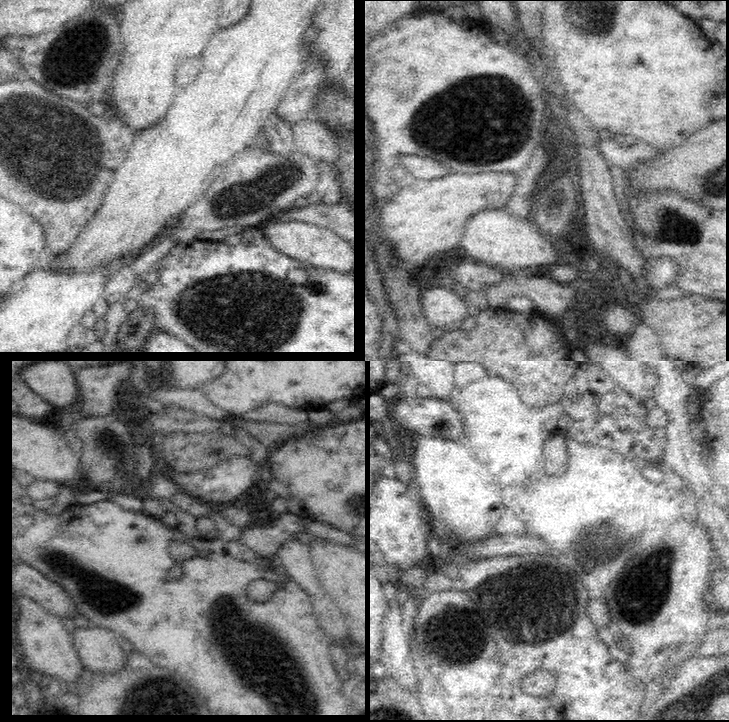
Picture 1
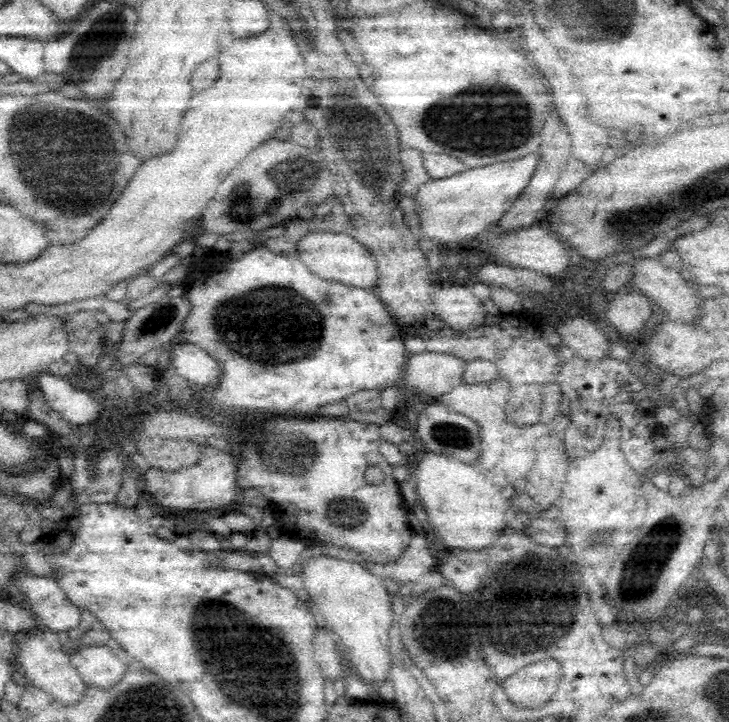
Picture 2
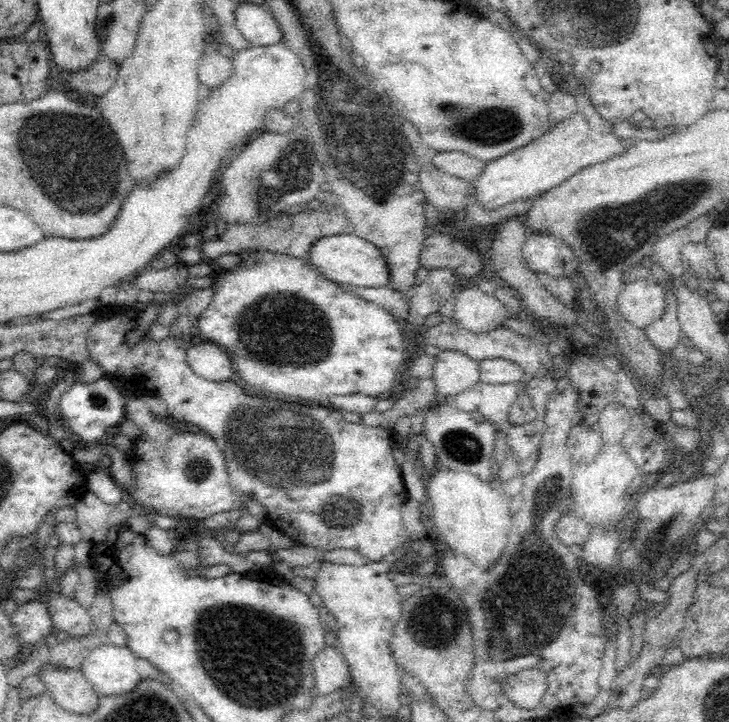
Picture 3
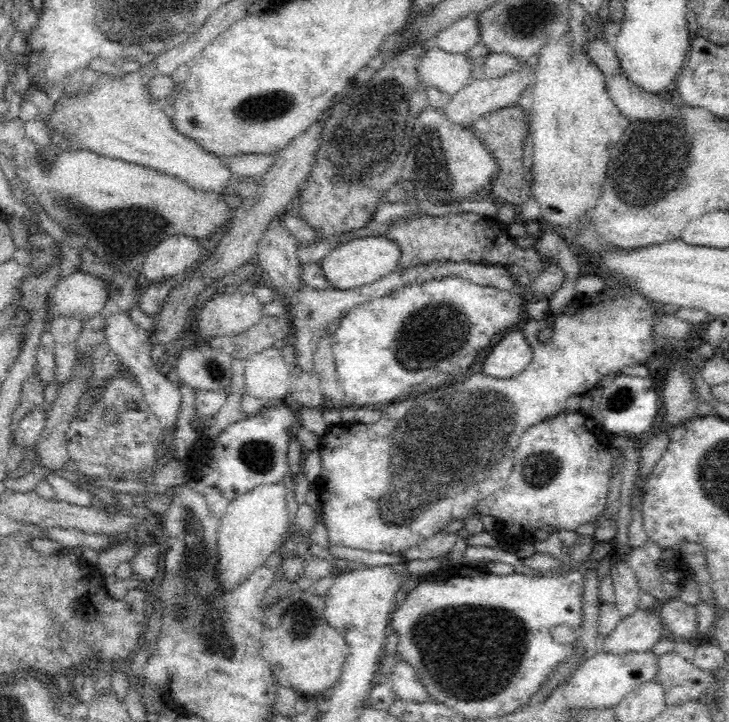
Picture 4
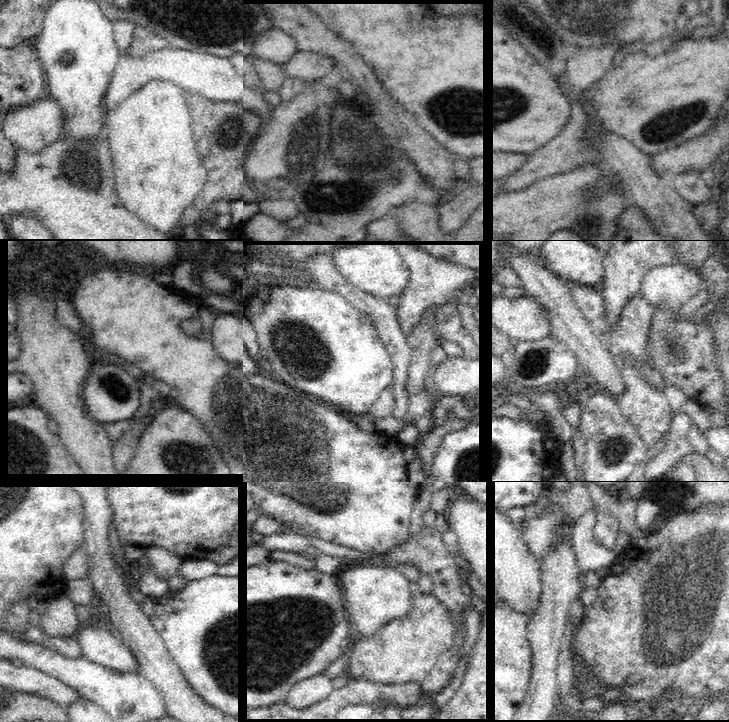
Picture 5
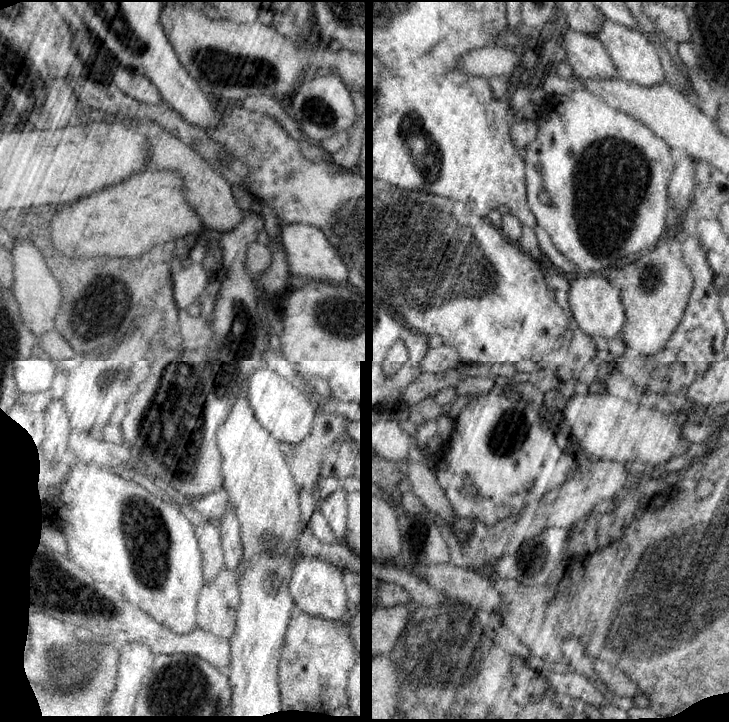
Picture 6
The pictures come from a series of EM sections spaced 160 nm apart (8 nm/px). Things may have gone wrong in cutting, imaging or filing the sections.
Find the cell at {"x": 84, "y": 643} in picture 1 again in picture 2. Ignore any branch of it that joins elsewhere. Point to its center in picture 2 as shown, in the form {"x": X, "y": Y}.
{"x": 99, "y": 667}

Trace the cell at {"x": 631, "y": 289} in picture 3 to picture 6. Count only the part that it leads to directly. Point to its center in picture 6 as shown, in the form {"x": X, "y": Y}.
{"x": 379, "y": 686}

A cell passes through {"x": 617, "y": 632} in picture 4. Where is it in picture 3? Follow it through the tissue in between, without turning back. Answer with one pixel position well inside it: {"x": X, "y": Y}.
{"x": 67, "y": 615}

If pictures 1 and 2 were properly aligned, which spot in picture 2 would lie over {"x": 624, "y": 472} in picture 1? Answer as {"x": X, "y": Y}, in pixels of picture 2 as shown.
{"x": 619, "y": 475}

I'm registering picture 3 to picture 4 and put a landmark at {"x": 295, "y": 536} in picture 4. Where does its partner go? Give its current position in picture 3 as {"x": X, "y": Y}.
{"x": 433, "y": 536}

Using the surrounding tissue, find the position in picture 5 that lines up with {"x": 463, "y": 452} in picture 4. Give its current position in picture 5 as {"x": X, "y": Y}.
{"x": 257, "y": 456}

